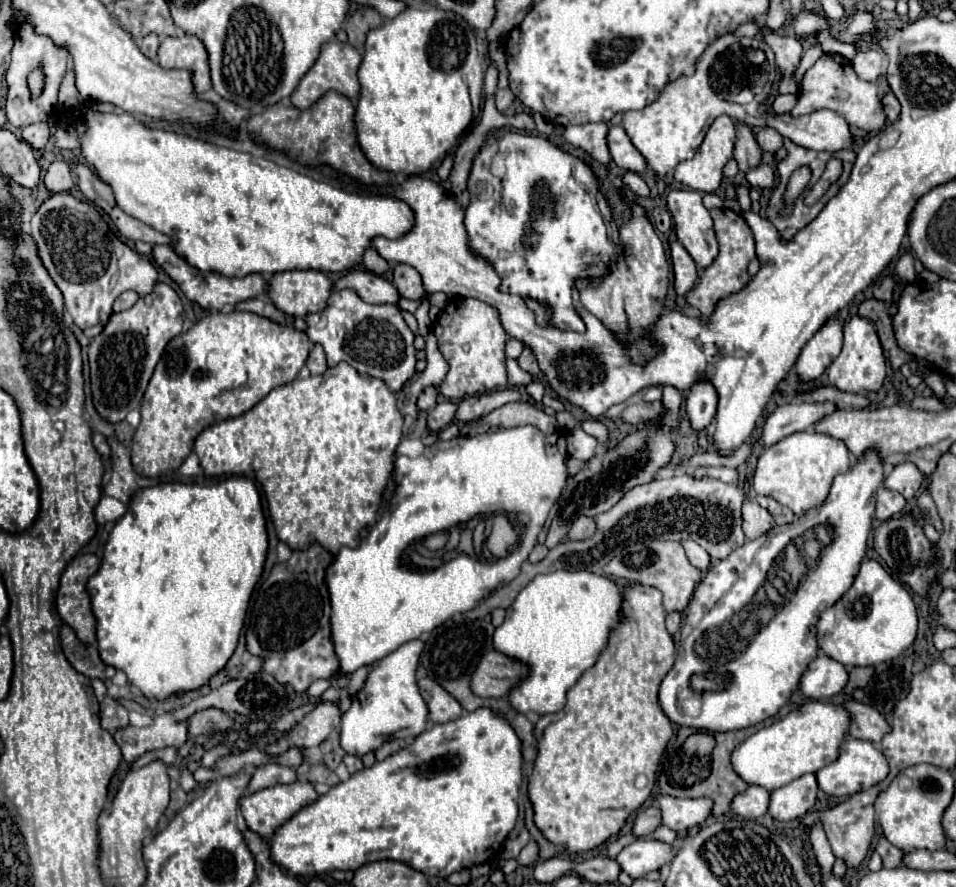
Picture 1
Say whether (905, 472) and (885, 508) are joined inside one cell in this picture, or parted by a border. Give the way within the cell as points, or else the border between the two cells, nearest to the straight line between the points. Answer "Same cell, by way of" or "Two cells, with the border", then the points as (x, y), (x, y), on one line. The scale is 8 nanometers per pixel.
Two cells, with the border (883, 486), (886, 489), (891, 489), (892, 491), (897, 491), (898, 493), (901, 493), (907, 499), (907, 502), (909, 504)

